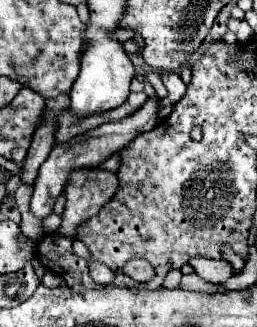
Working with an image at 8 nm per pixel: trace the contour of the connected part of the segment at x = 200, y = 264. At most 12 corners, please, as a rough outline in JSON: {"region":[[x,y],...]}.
{"region":[[194,257],[190,265],[204,281],[224,283],[232,265],[224,259]]}

